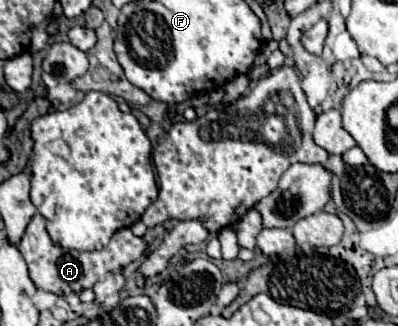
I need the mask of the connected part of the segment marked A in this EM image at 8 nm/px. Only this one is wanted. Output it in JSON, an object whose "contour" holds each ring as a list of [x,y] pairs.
{"contour":[[[36,213],[26,227],[26,233],[18,243],[18,249],[24,255],[28,271],[30,271],[30,279],[36,283],[38,289],[44,289],[44,291],[50,291],[56,295],[68,295],[68,293],[80,293],[84,289],[90,289],[106,273],[116,271],[132,261],[138,261],[146,253],[148,245],[144,239],[136,237],[130,229],[120,229],[112,237],[110,245],[100,251],[92,251],[92,253],[66,251],[62,247],[56,247],[50,241],[48,231],[46,231],[46,219],[40,213]]]}

